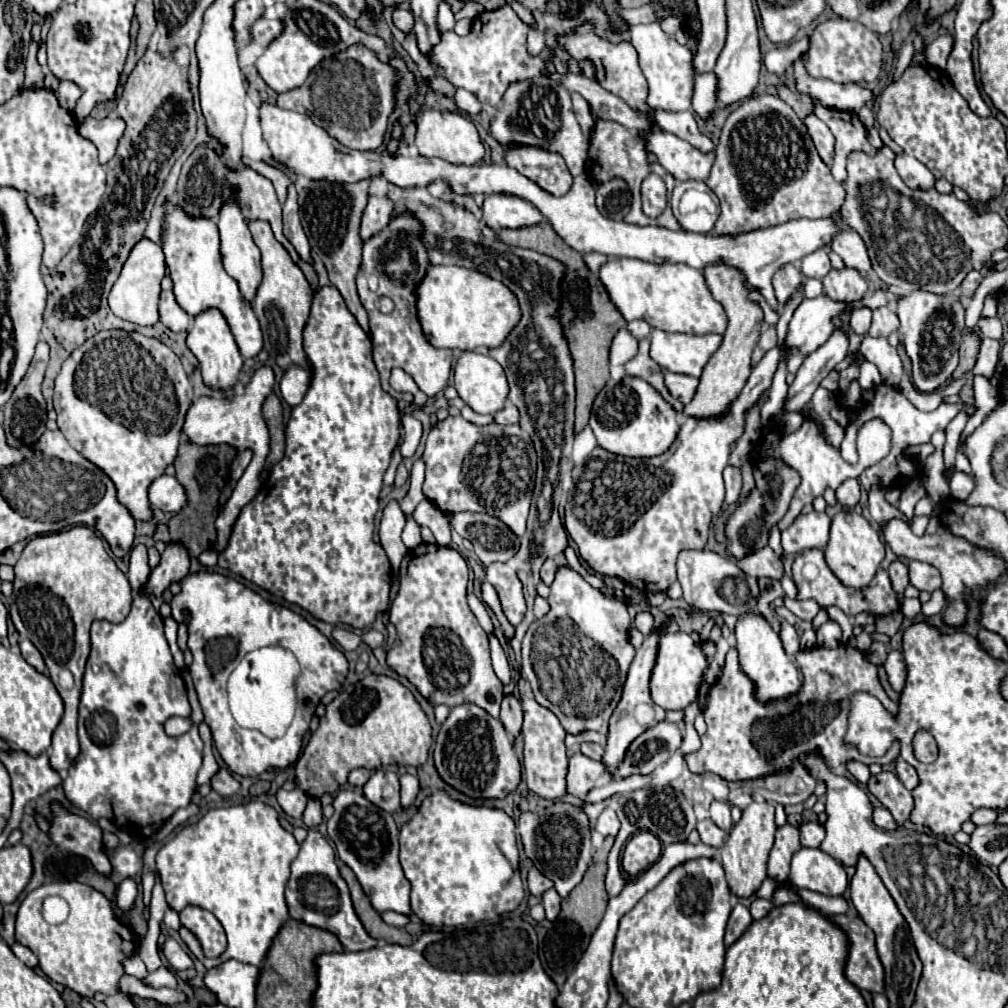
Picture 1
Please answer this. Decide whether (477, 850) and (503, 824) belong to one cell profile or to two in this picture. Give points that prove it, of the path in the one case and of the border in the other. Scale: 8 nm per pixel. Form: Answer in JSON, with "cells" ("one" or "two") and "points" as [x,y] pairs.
{"cells":"one","points":[[491,827]]}

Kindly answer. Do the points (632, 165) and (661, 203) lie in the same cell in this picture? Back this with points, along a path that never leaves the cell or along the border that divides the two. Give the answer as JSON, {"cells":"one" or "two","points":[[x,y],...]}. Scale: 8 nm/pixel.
{"cells":"two","points":[[661,215],[656,219],[651,219],[643,213],[640,202],[640,186],[644,178],[648,177],[651,173],[659,175],[666,185]]}

